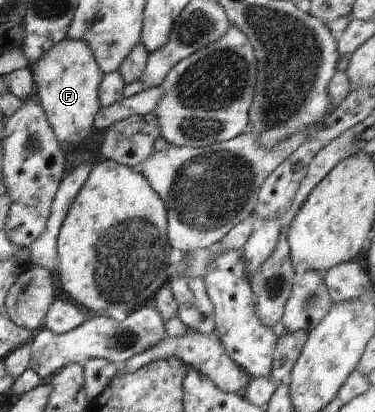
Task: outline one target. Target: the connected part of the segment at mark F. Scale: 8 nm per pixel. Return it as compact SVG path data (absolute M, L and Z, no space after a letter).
M66 37L27 67L36 83L35 95L59 143L77 144L87 137L94 127L95 115L101 108L99 90L104 76L87 43Z

